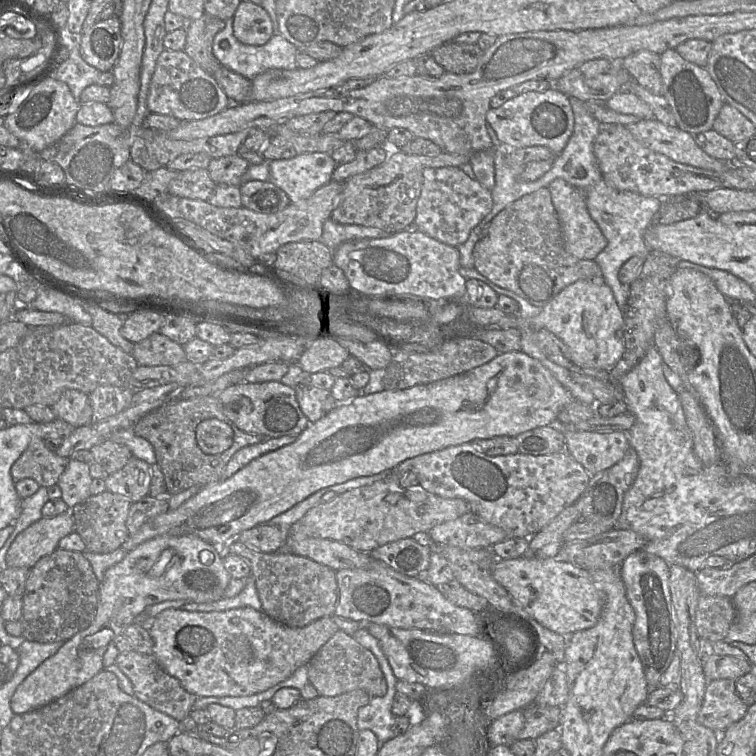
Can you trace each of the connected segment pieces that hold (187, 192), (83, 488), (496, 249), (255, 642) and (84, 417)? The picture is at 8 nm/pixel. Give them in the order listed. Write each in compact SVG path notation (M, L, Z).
M188 169L178 173L168 186L168 193L192 200L207 201L213 194L216 184L207 169Z
M70 459L66 470L61 474L57 483L62 491L61 499L70 510L91 496L92 479L89 464Z
M547 188L526 194L500 211L476 242L473 258L475 269L483 276L540 308L578 280L605 283L594 260L579 259L565 250L559 218Z
M251 607L236 608L226 611L198 612L169 608L159 613L150 620L148 631L152 637L154 646L152 655L161 667L171 676L177 678L182 687L189 693L200 697L240 697L250 696L264 692L280 682L288 679L299 667L307 663L328 642L328 640L339 630L337 624L331 617L320 618L302 628L291 628L270 618L263 610L255 610Z
M70 389L64 391L51 409L57 418L66 421L74 428L93 423L93 411L89 397L79 390Z

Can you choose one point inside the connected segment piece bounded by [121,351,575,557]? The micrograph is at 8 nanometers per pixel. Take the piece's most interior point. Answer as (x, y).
(513, 393)

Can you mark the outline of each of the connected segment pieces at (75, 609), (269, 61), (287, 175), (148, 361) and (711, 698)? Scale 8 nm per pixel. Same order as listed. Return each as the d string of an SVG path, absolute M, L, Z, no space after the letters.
M58 547L51 554L42 557L30 569L22 595L22 637L38 643L65 642L87 629L97 614L99 585L82 552Z
M233 17L225 20L224 28L215 35L212 50L221 66L250 81L271 69L294 70L298 68L296 63L298 49L281 34L273 34L270 40L262 46L245 45L239 42L233 34Z
M329 153L298 154L291 159L270 161L269 182L283 190L291 203L297 203L331 182L336 167Z
M159 331L138 343L134 343L132 356L139 366L168 366L187 360L183 346Z
M731 679L708 681L698 713L698 722L718 734L741 720L748 706L738 696Z

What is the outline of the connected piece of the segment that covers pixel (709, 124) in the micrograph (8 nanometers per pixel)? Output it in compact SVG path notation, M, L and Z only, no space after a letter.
M668 49L660 54L660 74L663 96L672 110L677 126L692 135L711 130L724 100L707 69L686 61L676 49Z

